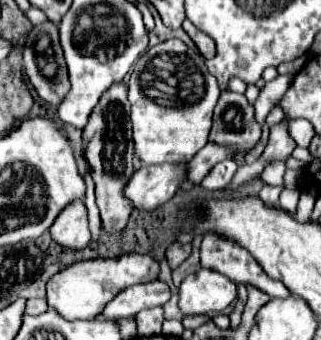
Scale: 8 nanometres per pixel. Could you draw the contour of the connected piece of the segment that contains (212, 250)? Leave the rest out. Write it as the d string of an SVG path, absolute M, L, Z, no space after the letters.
M204 235L202 247L200 247L200 263L206 269L226 275L236 285L252 283L254 287L268 293L270 297L290 297L292 295L288 287L284 287L284 283L270 279L244 247L228 239L222 239L216 235Z

